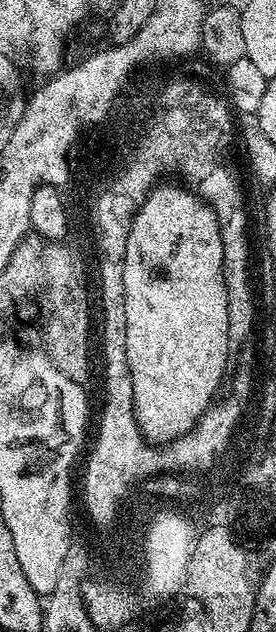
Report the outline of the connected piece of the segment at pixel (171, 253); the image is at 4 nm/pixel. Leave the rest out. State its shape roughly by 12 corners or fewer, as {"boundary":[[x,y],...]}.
{"boundary":[[155,187],[123,260],[134,413],[190,434],[226,372],[218,215]]}

